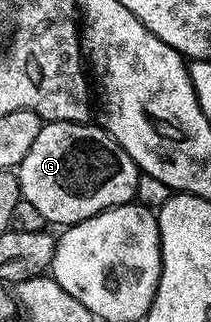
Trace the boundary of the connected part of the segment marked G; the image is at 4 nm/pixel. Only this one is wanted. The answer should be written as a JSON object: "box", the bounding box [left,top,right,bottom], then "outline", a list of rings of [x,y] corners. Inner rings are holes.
{"box":[17,122,139,224],"outline":[[[94,122],[43,123],[37,141],[19,162],[17,178],[22,199],[29,201],[48,224],[80,223],[97,213],[107,211],[136,198],[139,166],[119,148],[118,141]]]}

